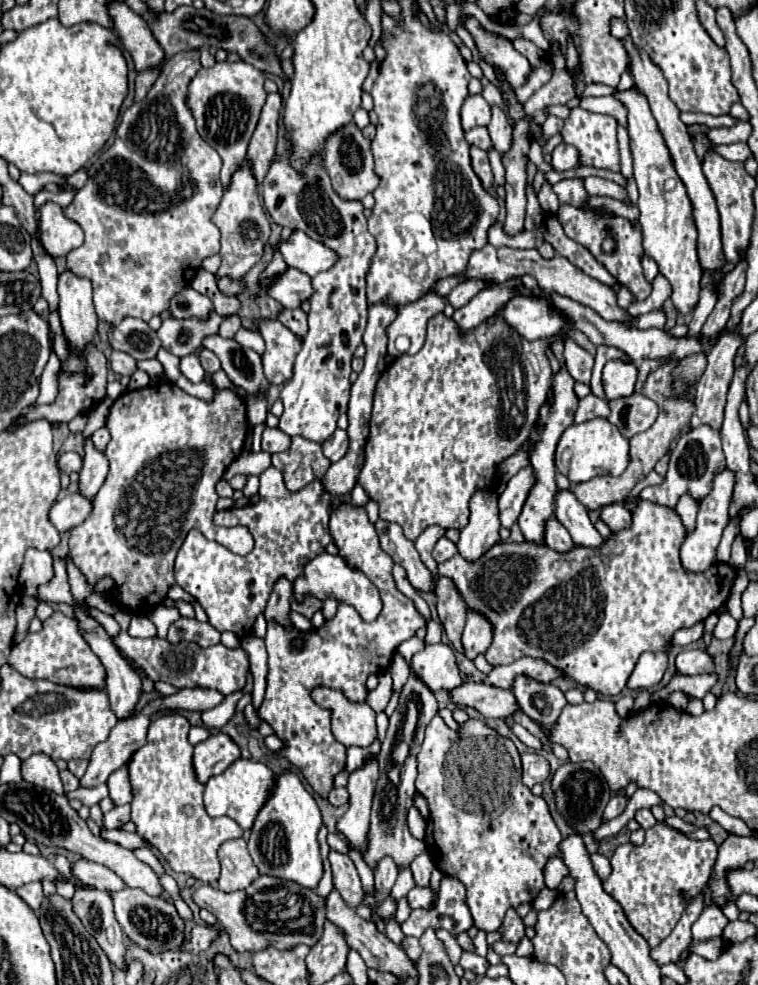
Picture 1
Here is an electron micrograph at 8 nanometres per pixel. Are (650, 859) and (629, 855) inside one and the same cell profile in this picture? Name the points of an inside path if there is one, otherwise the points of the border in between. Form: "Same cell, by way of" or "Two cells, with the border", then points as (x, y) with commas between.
Same cell, by way of (641, 856)

